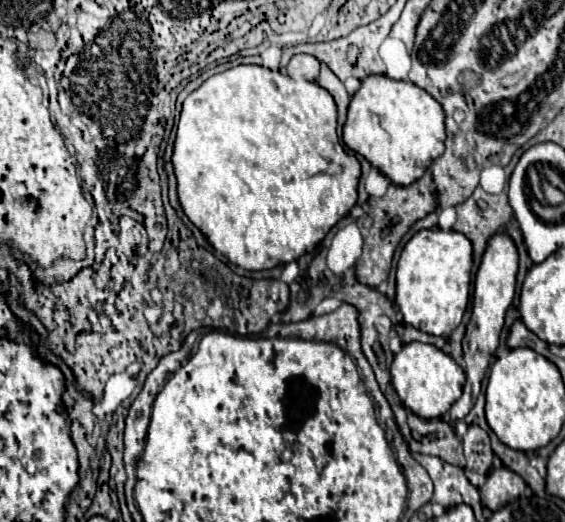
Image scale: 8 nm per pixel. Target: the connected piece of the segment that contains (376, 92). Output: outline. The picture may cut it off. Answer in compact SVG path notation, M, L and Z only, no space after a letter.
M369 76L351 98L343 142L349 150L365 156L373 168L397 186L419 180L435 158L443 154L445 114L441 104L411 82L391 80L389 76Z

